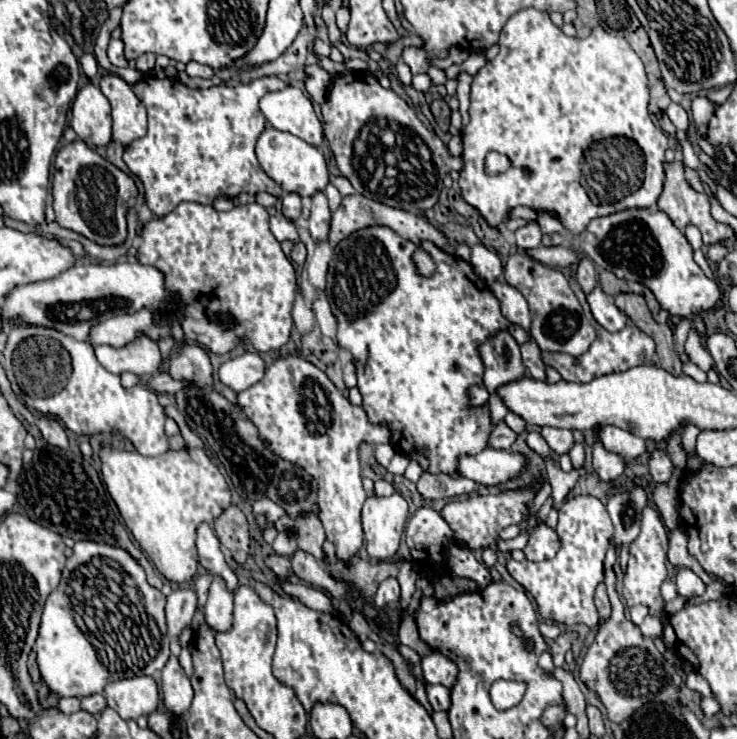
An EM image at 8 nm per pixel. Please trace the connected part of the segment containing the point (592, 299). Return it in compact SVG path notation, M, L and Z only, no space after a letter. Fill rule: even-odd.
M596 285L588 295L588 305L594 319L608 331L620 331L628 325L628 317L612 303L612 299Z

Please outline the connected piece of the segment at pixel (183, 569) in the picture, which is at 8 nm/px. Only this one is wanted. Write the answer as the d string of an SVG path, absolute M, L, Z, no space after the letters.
M102 445L98 457L102 481L142 551L168 581L190 581L198 569L198 523L212 523L230 505L230 489L220 469L208 459L204 449L170 449L158 457L144 457L136 451L118 451Z

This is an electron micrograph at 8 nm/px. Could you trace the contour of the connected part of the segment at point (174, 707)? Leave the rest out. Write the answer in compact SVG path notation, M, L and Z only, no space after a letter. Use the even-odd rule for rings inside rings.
M174 655L162 669L162 693L166 709L178 717L184 717L192 703L192 685Z

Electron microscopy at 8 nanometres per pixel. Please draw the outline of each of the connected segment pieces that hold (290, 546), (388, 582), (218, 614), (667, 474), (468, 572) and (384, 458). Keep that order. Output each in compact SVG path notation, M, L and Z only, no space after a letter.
M286 531L286 533L278 533L278 537L276 537L274 543L272 543L272 549L274 549L274 553L278 553L278 555L290 557L290 555L298 549L298 545L296 545L296 539Z
M388 577L388 579L384 579L380 583L380 587L378 587L376 595L374 595L374 605L384 609L388 603L394 603L398 599L400 599L400 585L398 585L398 581L394 577Z
M214 577L210 591L208 591L208 601L204 605L204 619L214 631L228 631L232 625L232 593L222 583L222 579Z
M654 449L650 455L650 475L656 483L668 483L672 477L672 461L664 455L664 451Z
M452 545L452 547L448 549L446 561L448 561L450 569L452 569L456 575L474 579L474 581L480 585L480 589L484 589L486 585L492 583L492 577L490 577L490 573L488 573L488 569L474 557L474 553L472 553L468 547Z
M378 445L378 447L376 447L376 459L378 459L378 463L380 463L382 467L388 467L392 455L394 455L392 445Z

